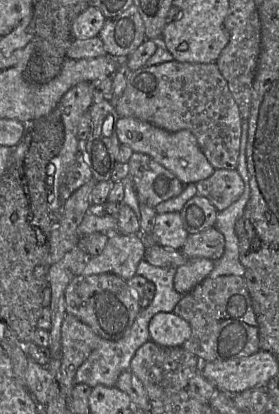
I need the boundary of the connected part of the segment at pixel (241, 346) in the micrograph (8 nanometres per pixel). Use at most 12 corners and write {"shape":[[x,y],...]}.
{"shape":[[241,276],[206,278],[173,312],[202,362],[261,350]]}

